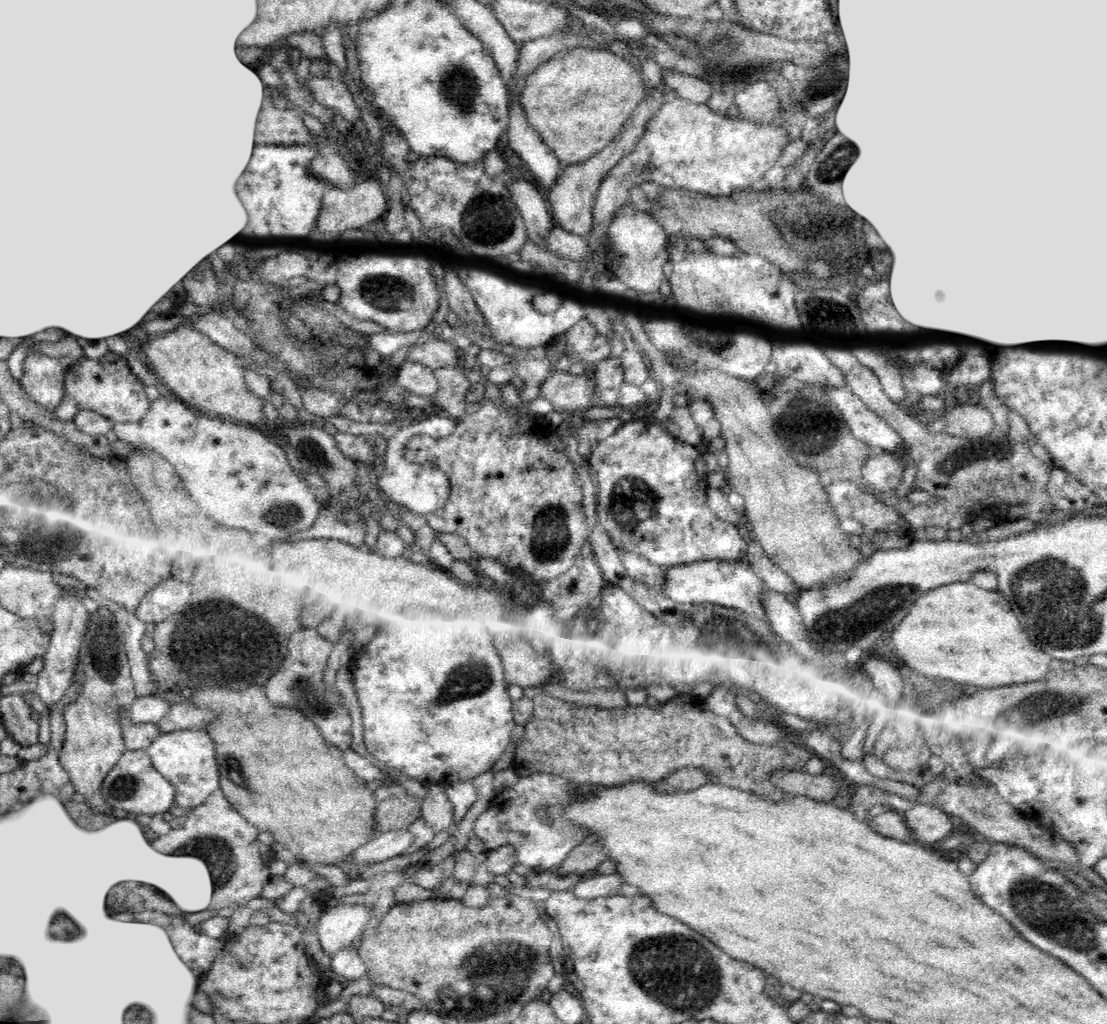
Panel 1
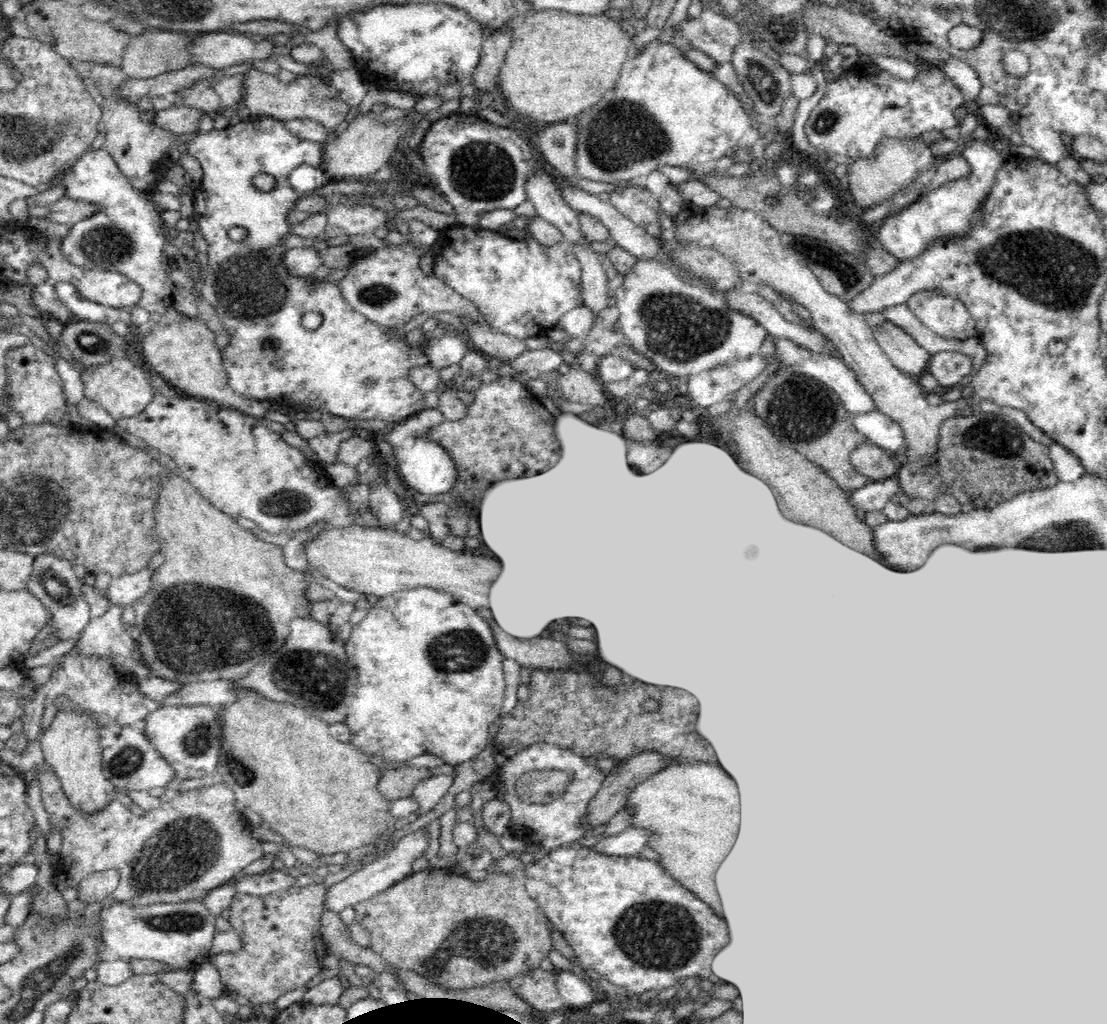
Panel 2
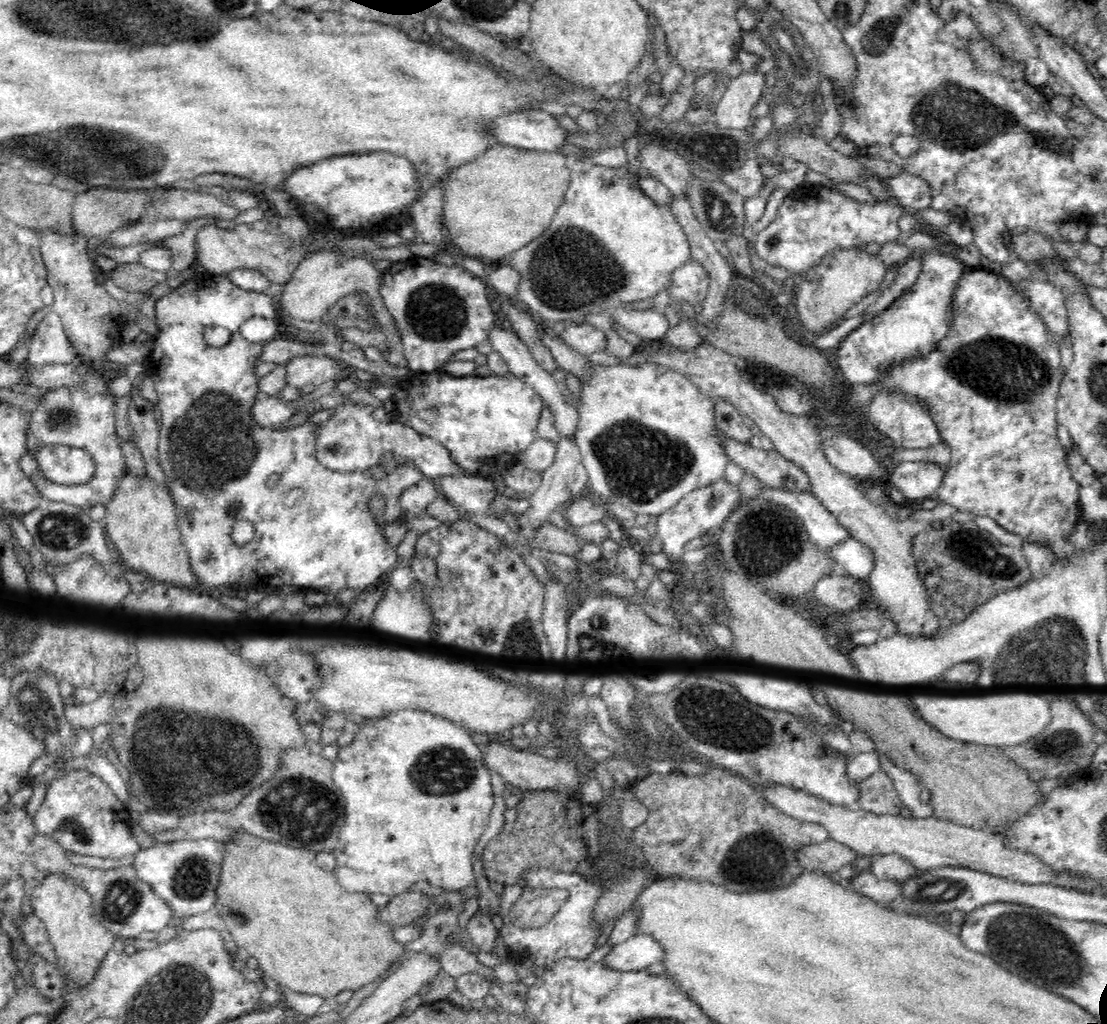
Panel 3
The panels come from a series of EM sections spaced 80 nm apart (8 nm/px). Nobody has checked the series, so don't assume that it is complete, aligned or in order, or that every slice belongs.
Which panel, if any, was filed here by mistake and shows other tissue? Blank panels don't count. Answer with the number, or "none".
none

